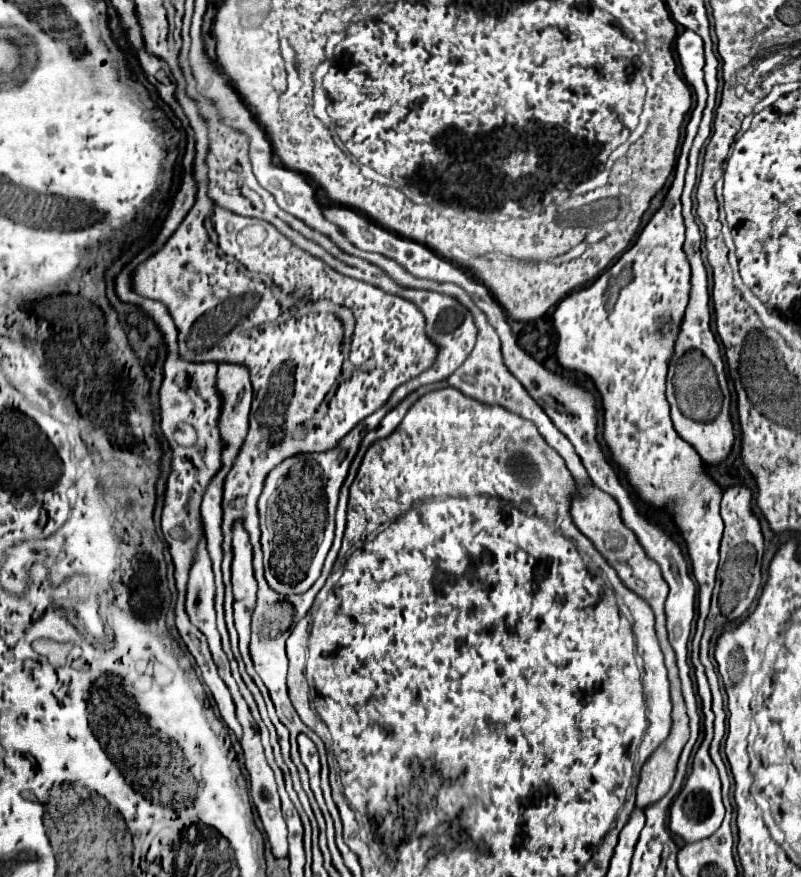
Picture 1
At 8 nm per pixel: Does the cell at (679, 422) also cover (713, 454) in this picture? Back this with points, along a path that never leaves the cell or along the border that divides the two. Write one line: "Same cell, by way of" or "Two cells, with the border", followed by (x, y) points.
Same cell, by way of (699, 440)

